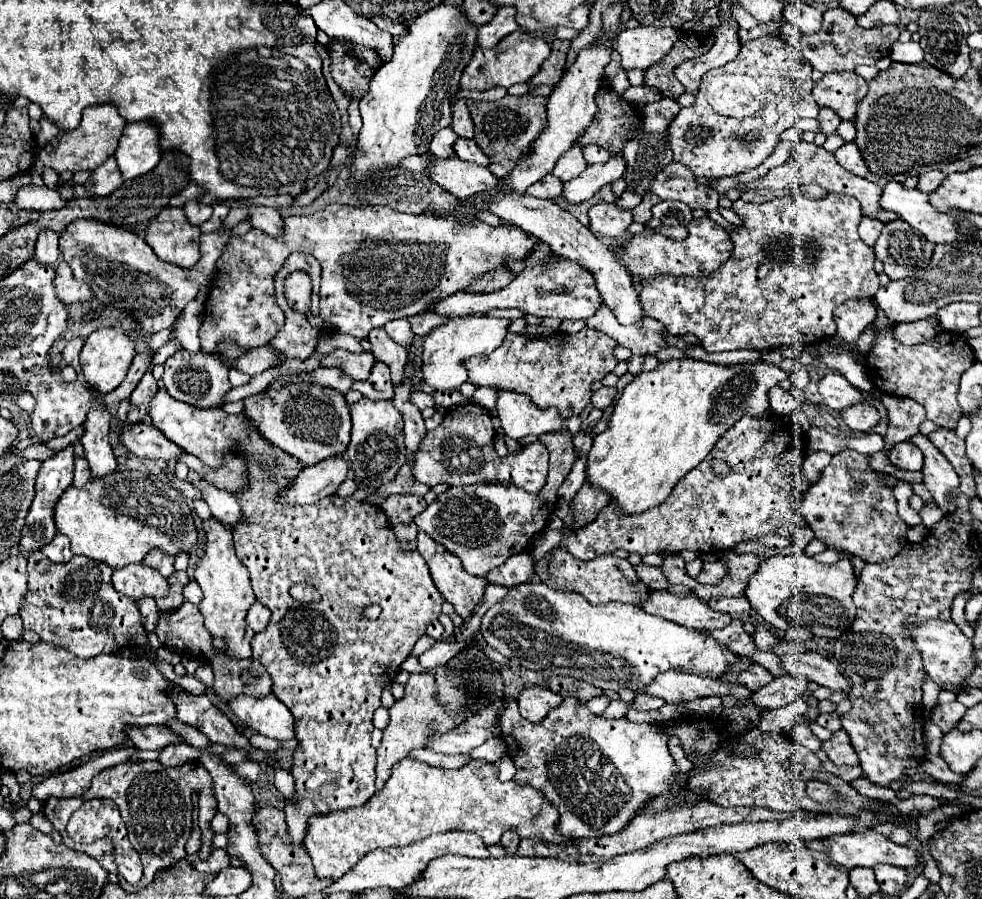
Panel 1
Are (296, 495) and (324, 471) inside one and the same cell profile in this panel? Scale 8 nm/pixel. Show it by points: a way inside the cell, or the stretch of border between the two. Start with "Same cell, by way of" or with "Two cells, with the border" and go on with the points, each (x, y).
Same cell, by way of (311, 483)

